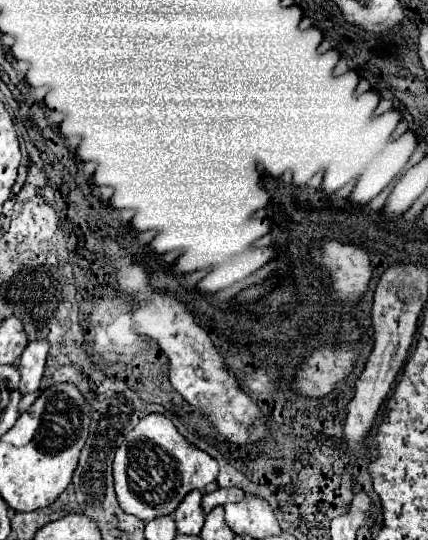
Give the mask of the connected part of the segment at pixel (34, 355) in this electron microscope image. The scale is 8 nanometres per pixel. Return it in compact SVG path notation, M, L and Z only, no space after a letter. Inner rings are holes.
M35 340L29 342L25 352L19 358L19 372L21 372L21 382L19 382L19 392L29 394L39 390L39 382L43 376L45 360L49 352L49 342L47 340Z

